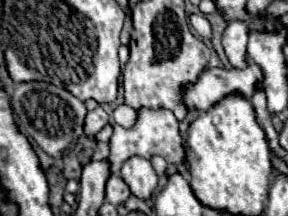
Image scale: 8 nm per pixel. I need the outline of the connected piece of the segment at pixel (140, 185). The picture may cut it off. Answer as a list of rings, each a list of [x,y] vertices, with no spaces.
[[[133,156],[123,164],[121,178],[131,188],[131,194],[135,194],[139,200],[147,200],[157,188],[157,174],[151,162],[139,156]]]

